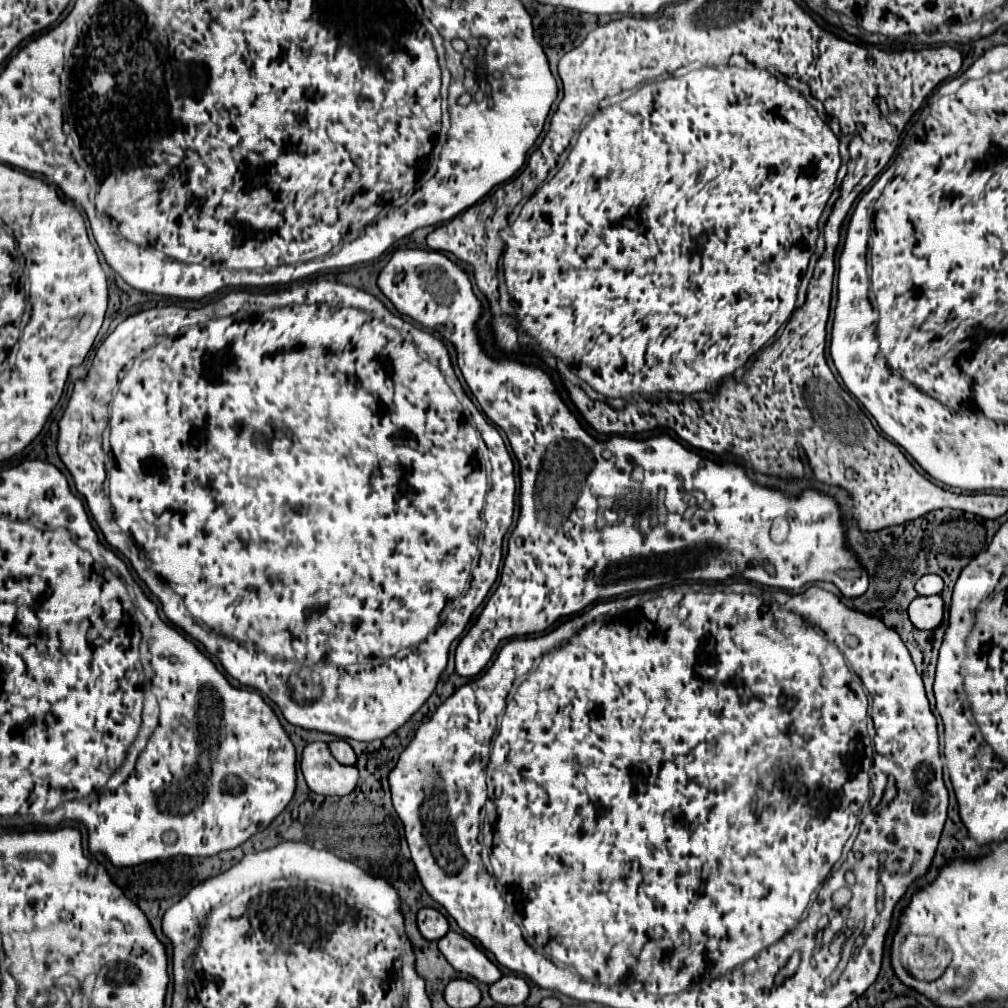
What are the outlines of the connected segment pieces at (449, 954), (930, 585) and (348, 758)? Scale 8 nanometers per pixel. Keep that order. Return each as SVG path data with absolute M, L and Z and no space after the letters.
M450 930L444 938L438 940L438 946L454 970L486 984L494 984L502 978L500 968L464 934Z
M926 574L916 582L916 592L922 596L940 594L942 588L944 588L944 580L938 574Z
M336 740L336 742L330 742L328 746L330 746L334 758L336 758L340 764L356 766L356 760L358 760L358 758L356 758L356 754L354 754L354 750L352 750L352 746L350 746L348 742L344 742L344 740Z

